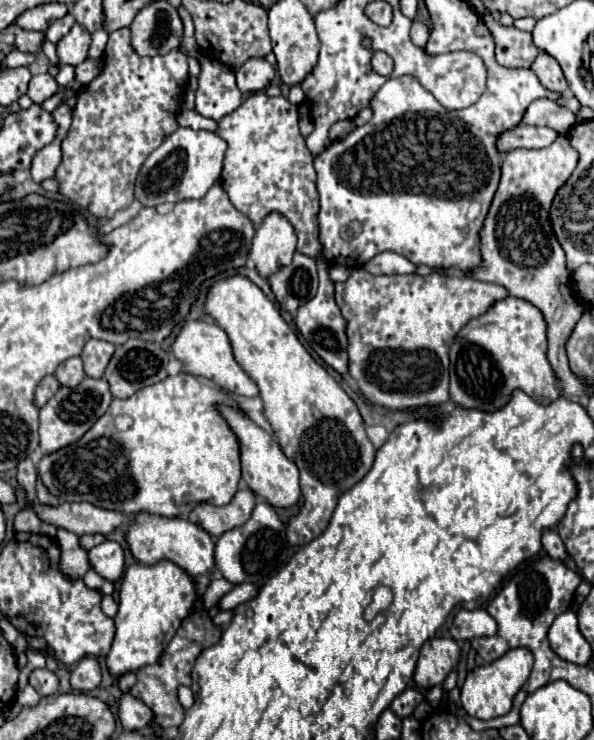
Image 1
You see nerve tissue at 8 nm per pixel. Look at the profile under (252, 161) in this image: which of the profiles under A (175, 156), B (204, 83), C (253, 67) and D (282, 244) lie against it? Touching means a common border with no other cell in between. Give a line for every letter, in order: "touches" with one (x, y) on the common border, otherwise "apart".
A: touches (224, 154)
B: touches (232, 110)
C: touches (254, 92)
D: touches (288, 223)

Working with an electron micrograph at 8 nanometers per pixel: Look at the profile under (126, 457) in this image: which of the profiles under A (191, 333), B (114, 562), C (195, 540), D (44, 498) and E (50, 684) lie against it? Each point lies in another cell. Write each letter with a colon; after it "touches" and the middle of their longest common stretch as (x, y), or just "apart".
A: touches (221, 388)
B: apart
C: touches (159, 515)
D: touches (48, 490)
E: apart

